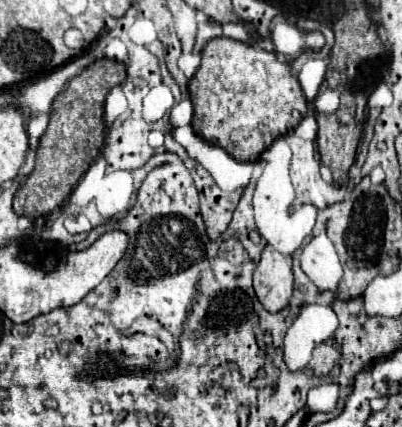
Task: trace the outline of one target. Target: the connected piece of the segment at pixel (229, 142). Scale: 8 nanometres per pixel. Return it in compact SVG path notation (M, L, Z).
M215 37L207 43L207 47L203 49L201 67L189 81L189 93L191 93L191 103L195 109L193 113L195 133L207 143L223 147L237 161L257 161L261 153L277 137L293 131L307 111L307 101L301 91L301 85L293 77L287 63L279 61L275 53L269 53L265 49L257 49L253 45L227 39L227 37Z

